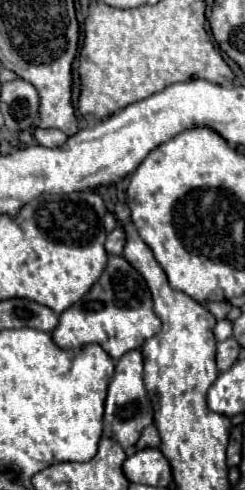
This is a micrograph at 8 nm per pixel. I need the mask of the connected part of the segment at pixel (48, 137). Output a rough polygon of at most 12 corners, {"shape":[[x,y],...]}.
{"shape":[[34,127],[34,139],[44,147],[56,147],[66,137],[60,131]]}

